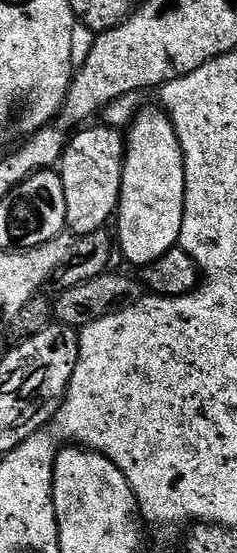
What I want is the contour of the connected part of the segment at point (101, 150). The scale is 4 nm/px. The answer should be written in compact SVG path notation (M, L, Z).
M85 127L78 130L63 148L57 164L64 226L75 237L91 235L100 230L116 210L122 179L123 143L115 132L105 127Z

